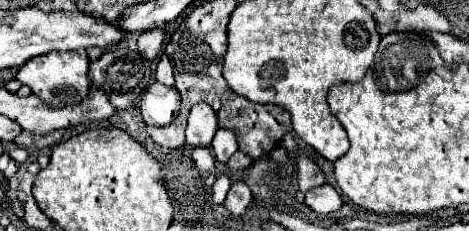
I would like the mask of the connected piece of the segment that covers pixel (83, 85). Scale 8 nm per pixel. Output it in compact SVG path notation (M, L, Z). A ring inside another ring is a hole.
M84 48L80 50L68 50L68 52L48 52L42 56L30 58L16 74L16 80L20 84L26 84L32 88L36 96L40 96L48 106L52 108L64 108L68 104L80 104L88 92L90 92L90 80L88 80L88 54Z

